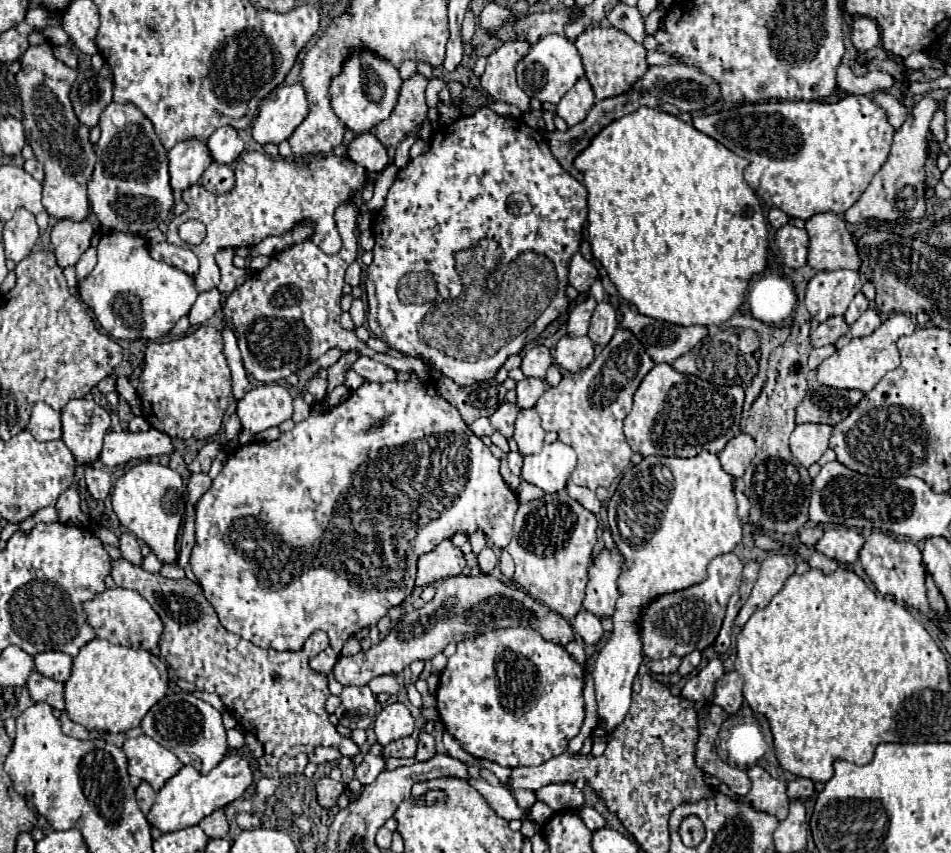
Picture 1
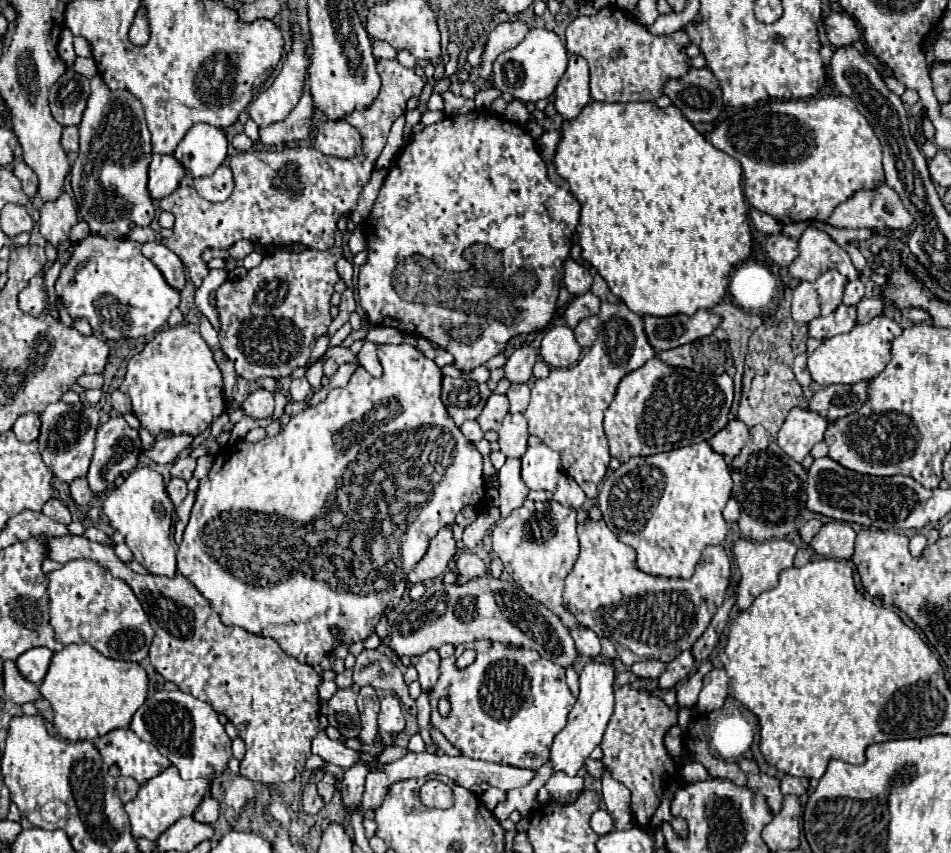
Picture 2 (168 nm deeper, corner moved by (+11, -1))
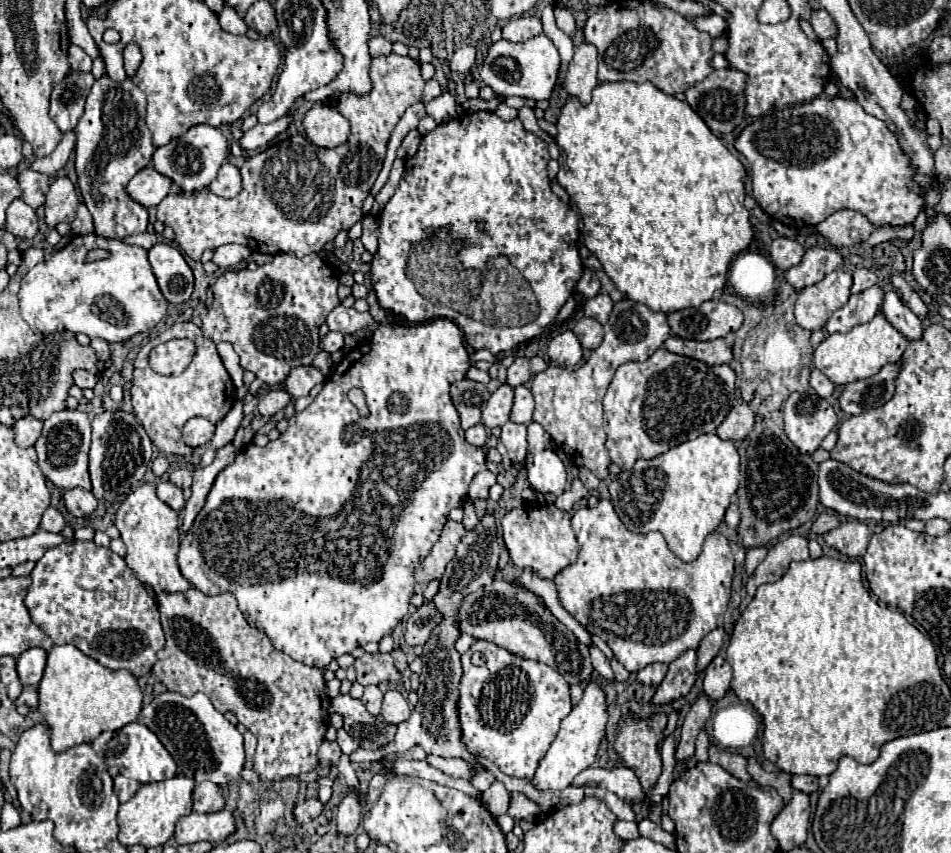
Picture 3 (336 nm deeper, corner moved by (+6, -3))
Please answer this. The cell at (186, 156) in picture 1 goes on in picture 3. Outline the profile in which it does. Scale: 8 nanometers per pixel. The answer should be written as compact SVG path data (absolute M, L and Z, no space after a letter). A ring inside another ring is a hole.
M146 166L140 170L128 184L128 194L146 208L158 206L170 192L172 182L164 174L158 174L154 166Z

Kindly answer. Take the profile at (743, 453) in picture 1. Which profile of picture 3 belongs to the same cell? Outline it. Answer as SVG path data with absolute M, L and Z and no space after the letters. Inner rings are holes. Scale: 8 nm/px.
M740 402L738 406L734 406L730 410L726 420L718 426L716 434L722 440L742 442L742 438L746 438L746 434L750 434L752 428L754 428L754 412L750 410L750 406L746 402Z

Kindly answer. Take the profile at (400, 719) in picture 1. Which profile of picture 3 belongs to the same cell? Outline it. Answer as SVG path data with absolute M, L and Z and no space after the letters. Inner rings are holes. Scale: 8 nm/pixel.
M388 690L384 694L382 718L388 724L402 724L406 718L410 718L410 706L408 706L406 698L398 690Z

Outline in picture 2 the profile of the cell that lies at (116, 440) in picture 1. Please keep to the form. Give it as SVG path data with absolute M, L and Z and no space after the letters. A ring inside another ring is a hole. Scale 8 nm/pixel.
M177 434L177 436L165 436L161 440L155 442L155 446L143 454L147 454L153 462L157 464L171 464L175 462L175 458L179 456L179 452L183 452L185 448L189 448L193 444L193 436L191 434Z

